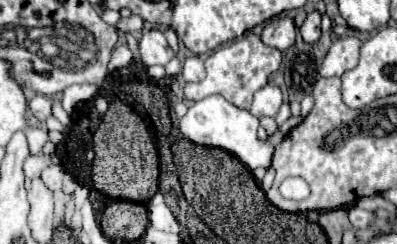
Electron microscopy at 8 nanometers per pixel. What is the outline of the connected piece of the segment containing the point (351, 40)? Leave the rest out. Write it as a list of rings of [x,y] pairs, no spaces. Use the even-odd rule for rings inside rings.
[[[344,35],[338,37],[328,55],[324,57],[324,63],[320,67],[322,77],[340,77],[344,71],[354,69],[358,65],[358,55],[360,55],[360,45],[362,41],[354,35]]]

